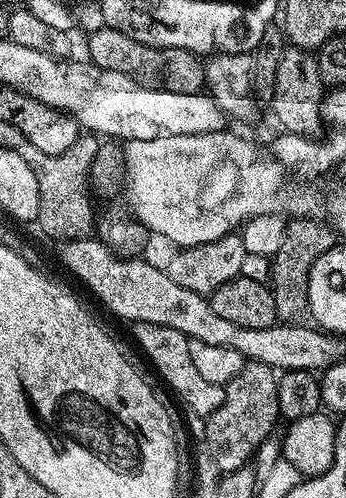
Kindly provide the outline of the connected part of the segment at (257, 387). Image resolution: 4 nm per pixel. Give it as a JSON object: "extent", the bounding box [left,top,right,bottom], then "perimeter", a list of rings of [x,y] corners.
{"extent":[205,360,280,473],"perimeter":[[[256,360],[244,363],[242,370],[233,377],[223,389],[223,401],[217,410],[205,420],[205,435],[207,434],[206,447],[214,453],[217,468],[220,473],[235,472],[239,468],[246,468],[252,463],[251,455],[266,442],[275,428],[275,423],[280,423],[279,403],[277,402],[277,390],[279,389],[279,376],[276,369],[268,364],[262,364]]]}

